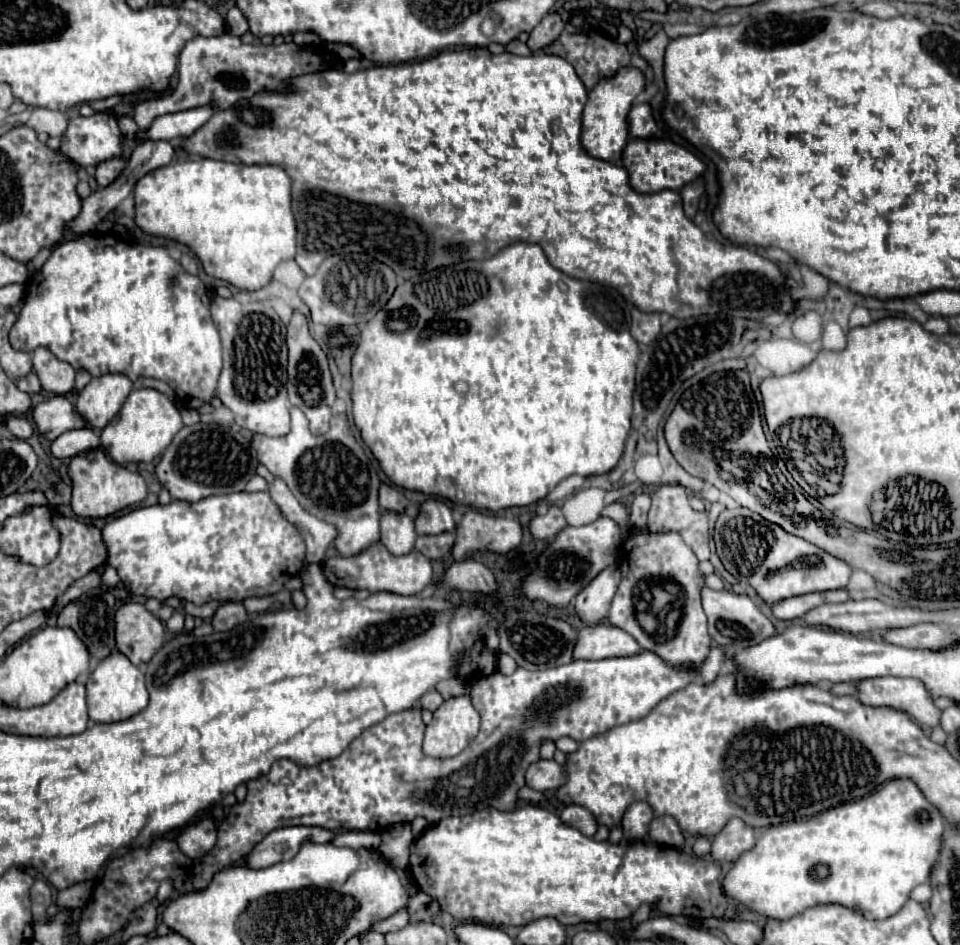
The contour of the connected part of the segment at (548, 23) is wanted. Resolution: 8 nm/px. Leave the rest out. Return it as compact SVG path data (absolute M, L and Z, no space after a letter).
M548 13L540 23L538 27L534 27L534 31L530 33L530 39L528 39L528 47L532 51L540 51L542 47L550 45L554 39L558 39L560 31L562 31L564 23L560 19L558 13Z

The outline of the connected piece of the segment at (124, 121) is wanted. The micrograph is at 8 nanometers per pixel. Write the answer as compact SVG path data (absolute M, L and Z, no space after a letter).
M122 117L122 119L118 119L118 125L120 125L120 131L122 131L128 139L134 139L138 127L136 127L136 123L134 123L132 117Z

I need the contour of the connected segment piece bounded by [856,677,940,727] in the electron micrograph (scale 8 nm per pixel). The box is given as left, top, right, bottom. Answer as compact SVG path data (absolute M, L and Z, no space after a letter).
M900 677L862 679L856 685L856 693L864 705L902 709L924 727L938 725L940 709L936 709L924 683L918 679Z

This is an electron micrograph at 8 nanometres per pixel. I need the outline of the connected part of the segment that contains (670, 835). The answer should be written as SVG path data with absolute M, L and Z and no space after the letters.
M662 815L662 817L654 817L650 823L650 839L654 839L656 843L662 843L666 847L674 847L680 849L684 845L684 835L676 823L674 817L670 815Z

